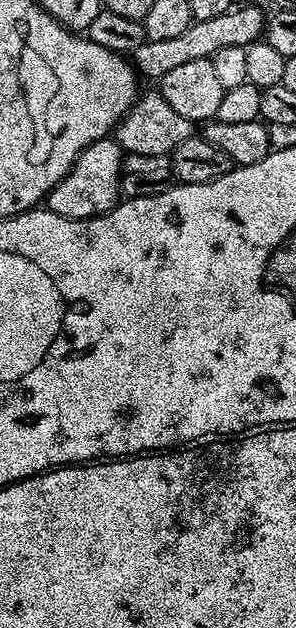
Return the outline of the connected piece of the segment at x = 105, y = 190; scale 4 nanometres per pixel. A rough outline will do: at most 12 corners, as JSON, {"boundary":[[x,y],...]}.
{"boundary":[[116,139],[96,141],[47,198],[76,221],[109,213],[122,196]]}

